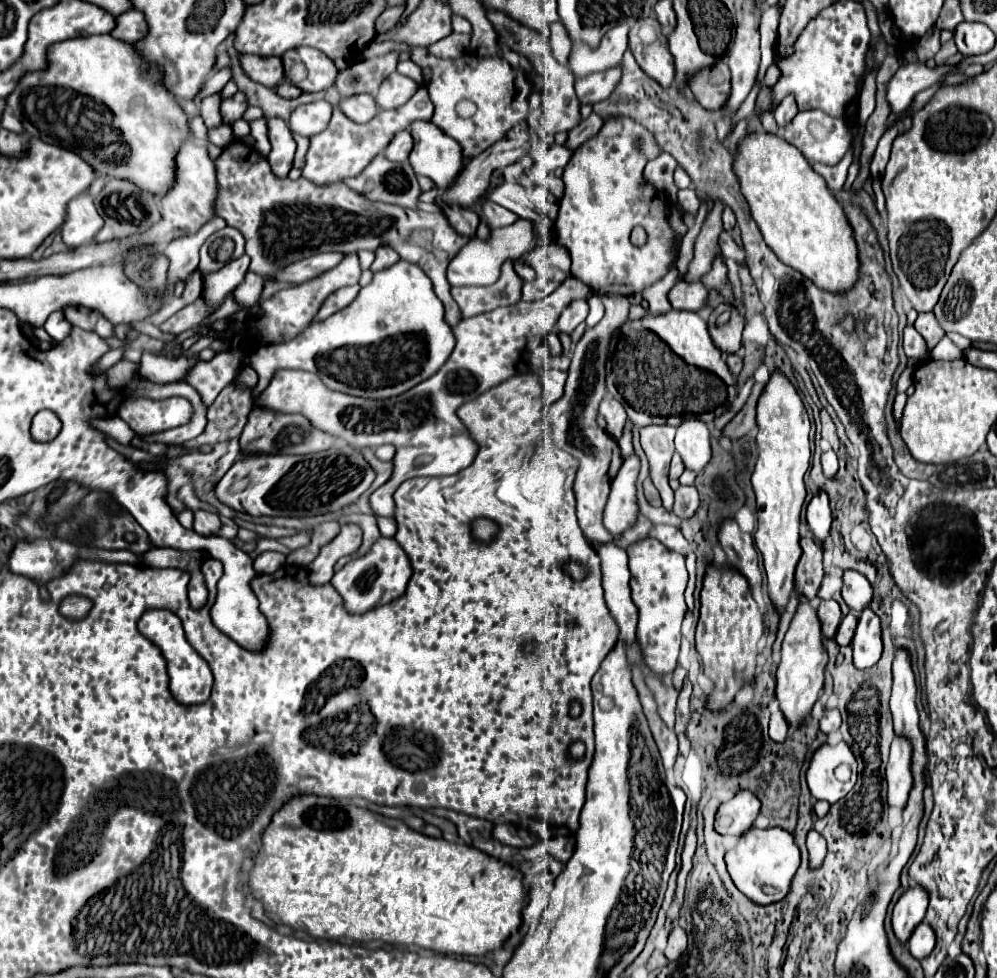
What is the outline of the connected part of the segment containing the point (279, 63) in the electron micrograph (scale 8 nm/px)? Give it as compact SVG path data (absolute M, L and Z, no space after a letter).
M241 55L241 63L245 73L265 85L265 87L277 87L285 79L283 59L281 57L253 57L253 55Z

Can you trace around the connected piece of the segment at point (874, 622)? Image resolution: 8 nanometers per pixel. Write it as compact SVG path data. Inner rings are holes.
M867 607L859 615L859 625L857 633L853 637L853 661L857 669L867 669L873 667L883 653L883 643L881 643L881 623L879 617Z

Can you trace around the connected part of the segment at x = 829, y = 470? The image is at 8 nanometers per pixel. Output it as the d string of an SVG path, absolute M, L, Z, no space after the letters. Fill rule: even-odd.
M827 451L827 453L823 453L823 455L821 455L821 465L823 465L823 475L825 475L827 479L835 479L837 469L839 469L835 451Z

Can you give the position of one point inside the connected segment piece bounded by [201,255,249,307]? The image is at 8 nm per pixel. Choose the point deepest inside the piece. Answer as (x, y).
(216, 286)

